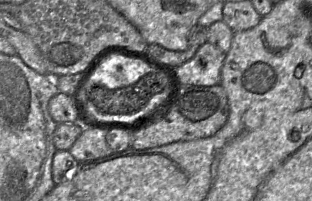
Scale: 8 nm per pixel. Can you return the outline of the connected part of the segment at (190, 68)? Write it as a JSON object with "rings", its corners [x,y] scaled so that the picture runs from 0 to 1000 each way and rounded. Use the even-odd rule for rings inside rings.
{"rings":[[[660,209],[606,303],[564,333],[583,423],[686,428],[708,413],[708,348],[724,269]]]}

